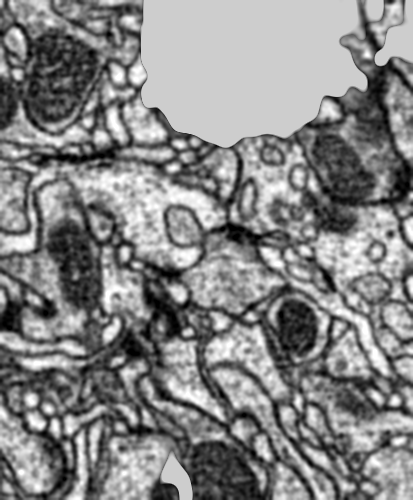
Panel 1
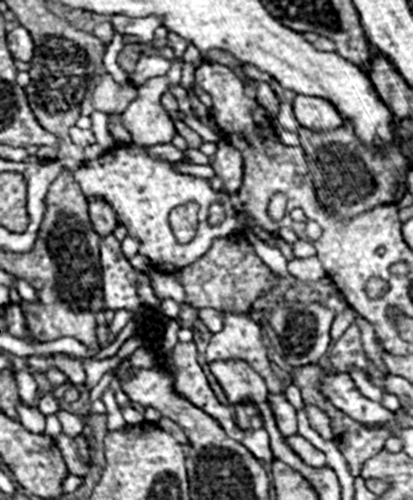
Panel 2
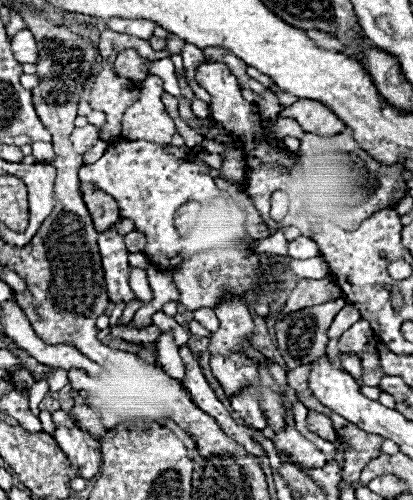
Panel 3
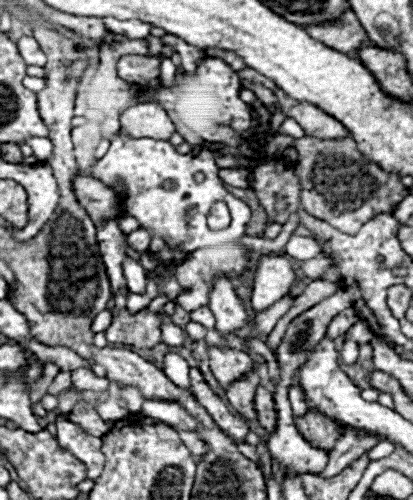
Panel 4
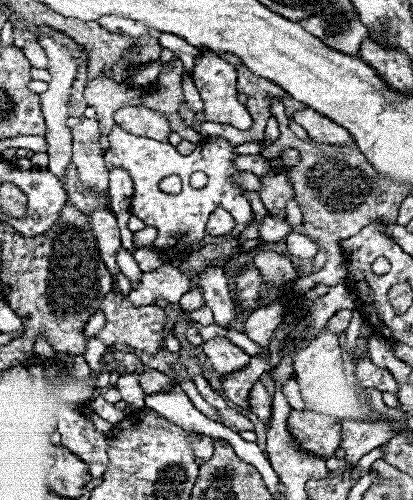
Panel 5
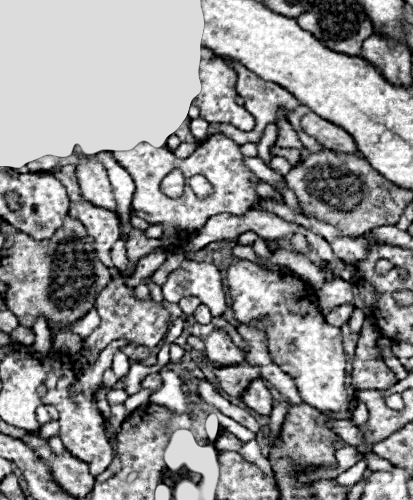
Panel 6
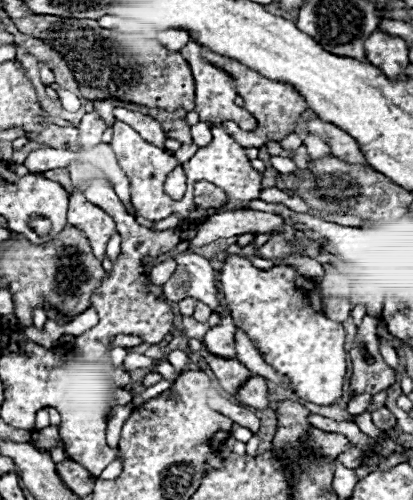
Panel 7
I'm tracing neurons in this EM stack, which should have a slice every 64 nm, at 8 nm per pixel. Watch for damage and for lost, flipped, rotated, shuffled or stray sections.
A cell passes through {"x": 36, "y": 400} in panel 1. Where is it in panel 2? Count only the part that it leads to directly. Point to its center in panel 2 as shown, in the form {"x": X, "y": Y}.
{"x": 27, "y": 387}

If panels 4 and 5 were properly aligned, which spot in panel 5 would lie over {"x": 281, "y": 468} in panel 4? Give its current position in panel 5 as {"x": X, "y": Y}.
{"x": 281, "y": 468}

